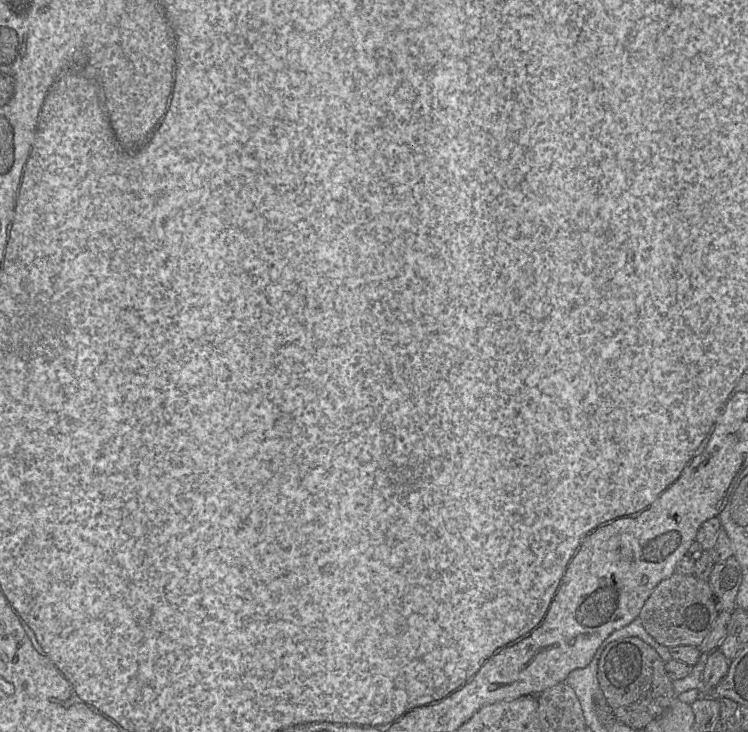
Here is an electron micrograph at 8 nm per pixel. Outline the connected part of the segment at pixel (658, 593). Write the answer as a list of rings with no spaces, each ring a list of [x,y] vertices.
[[[675,572],[654,588],[638,618],[646,632],[667,648],[699,647],[709,634],[718,613],[708,580],[697,578],[694,574],[683,575]]]

